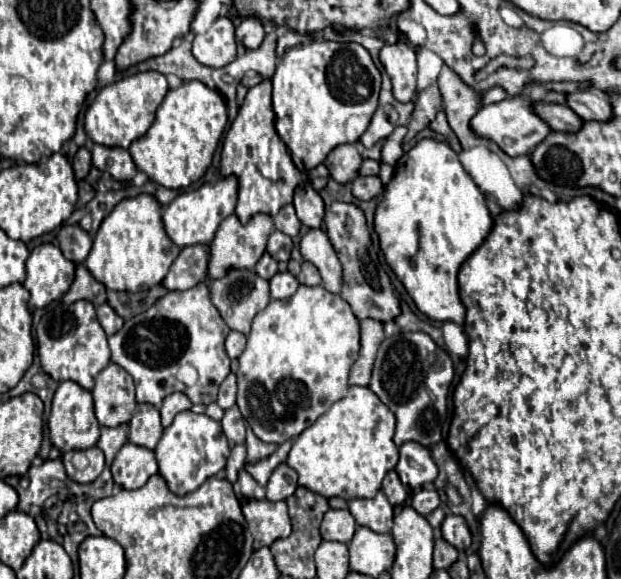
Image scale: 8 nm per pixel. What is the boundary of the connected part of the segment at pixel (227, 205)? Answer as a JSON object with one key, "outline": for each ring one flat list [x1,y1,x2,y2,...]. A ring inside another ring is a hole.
{"outline":[[219,178,215,184,203,184,201,188,193,192,179,194,169,206,163,208,163,224,167,236,179,246,195,246,195,244,209,244,213,240,215,230,219,224,233,214,237,204,237,180,231,178]]}

